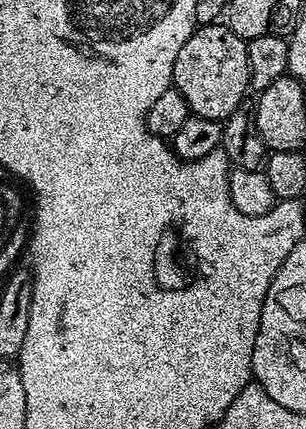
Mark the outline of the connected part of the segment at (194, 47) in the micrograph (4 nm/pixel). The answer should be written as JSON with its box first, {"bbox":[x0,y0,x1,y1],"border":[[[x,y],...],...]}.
{"bbox":[172,22,250,122],"border":[[[224,22],[197,27],[186,46],[178,50],[172,83],[182,98],[186,98],[191,115],[221,122],[227,120],[236,108],[245,103],[244,95],[250,92],[248,41],[234,34],[234,30]]]}

